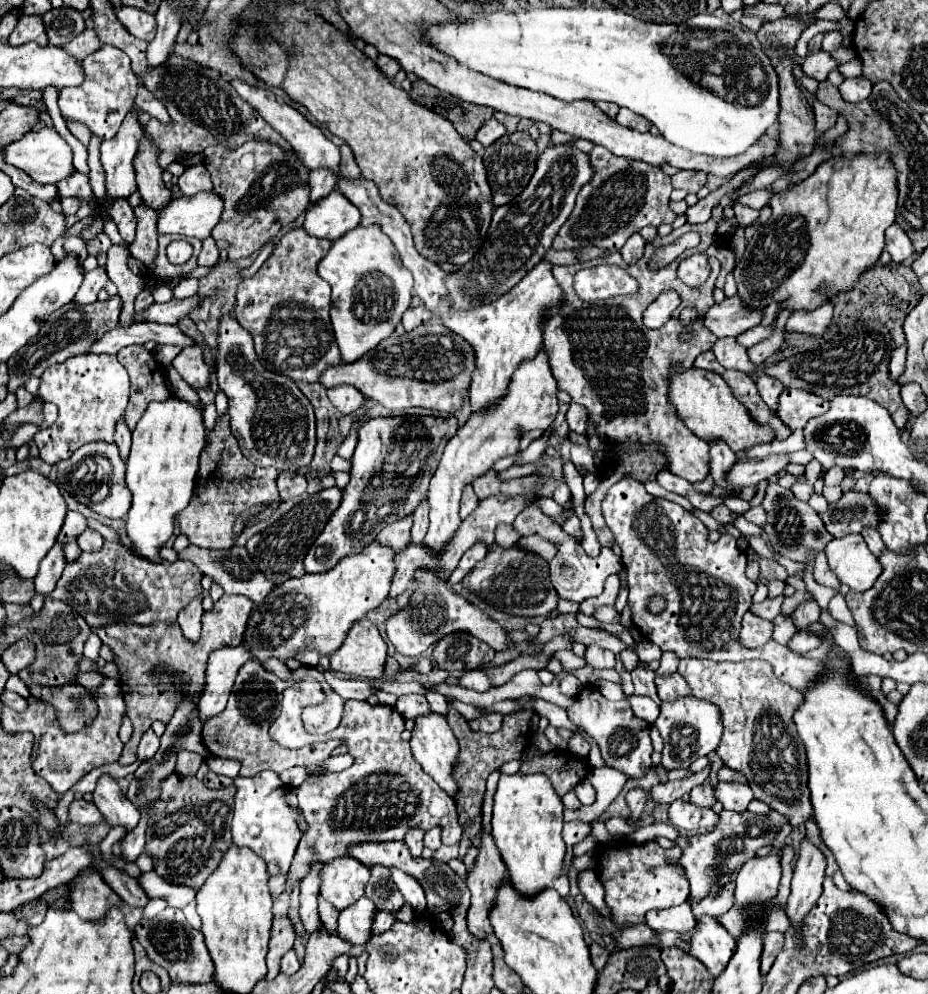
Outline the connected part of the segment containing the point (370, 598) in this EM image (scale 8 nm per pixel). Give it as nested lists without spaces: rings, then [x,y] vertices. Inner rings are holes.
[[[373,540],[357,554],[339,560],[337,566],[323,574],[305,574],[279,584],[263,604],[253,610],[243,646],[255,654],[259,662],[275,656],[281,662],[291,660],[299,650],[319,650],[323,656],[333,654],[343,644],[347,630],[355,618],[377,608],[391,588],[395,576],[395,550]]]

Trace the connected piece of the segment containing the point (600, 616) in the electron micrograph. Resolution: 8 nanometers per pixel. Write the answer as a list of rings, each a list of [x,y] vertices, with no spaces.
[[[603,606],[595,611],[593,617],[605,623],[619,623],[621,615],[617,614],[613,606]]]

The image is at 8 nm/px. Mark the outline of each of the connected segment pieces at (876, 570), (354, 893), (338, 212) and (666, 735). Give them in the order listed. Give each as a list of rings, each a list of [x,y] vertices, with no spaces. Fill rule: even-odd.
[[[847,534],[831,540],[827,544],[827,562],[841,584],[847,584],[855,592],[869,590],[881,574],[881,564],[867,550],[861,534]]]
[[[341,856],[331,864],[325,864],[321,878],[321,896],[343,912],[363,896],[369,870],[361,862],[355,862],[355,858]]]
[[[335,190],[305,210],[303,230],[315,238],[335,242],[345,232],[357,228],[359,218],[359,210],[355,210],[355,206],[351,206],[351,202],[347,202],[347,198]]]
[[[695,696],[679,698],[679,702],[669,702],[661,706],[661,714],[655,722],[655,726],[661,732],[663,738],[663,768],[675,770],[675,768],[689,768],[691,762],[695,762],[699,756],[707,756],[713,752],[721,738],[721,722],[719,722],[719,708],[711,706],[709,702],[699,702]]]

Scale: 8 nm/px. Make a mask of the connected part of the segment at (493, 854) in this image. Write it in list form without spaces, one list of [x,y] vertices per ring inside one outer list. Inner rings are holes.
[[[483,832],[479,856],[475,868],[467,876],[467,886],[471,890],[471,908],[467,912],[469,932],[477,940],[485,940],[493,932],[489,922],[489,912],[495,906],[497,890],[505,880],[505,866],[501,854],[491,838],[491,832]]]

